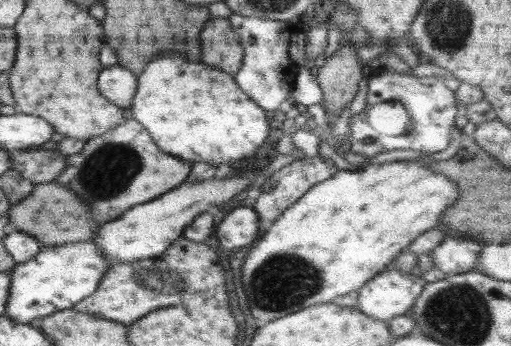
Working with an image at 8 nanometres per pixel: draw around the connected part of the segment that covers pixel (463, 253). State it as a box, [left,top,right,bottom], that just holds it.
[430,236,481,276]

